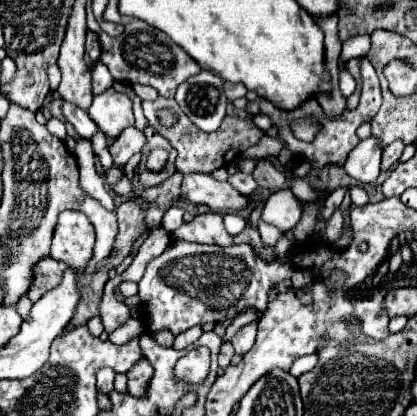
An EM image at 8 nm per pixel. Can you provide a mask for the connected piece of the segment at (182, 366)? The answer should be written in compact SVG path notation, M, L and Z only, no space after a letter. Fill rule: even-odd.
M199 347L183 355L175 365L175 377L177 381L189 383L189 385L201 385L209 375L209 349Z

